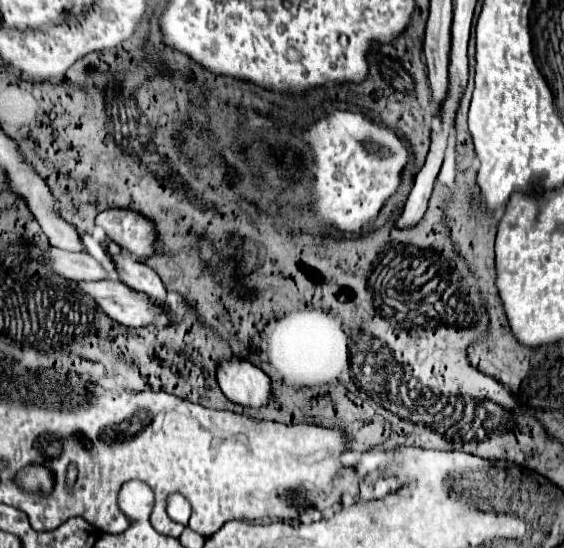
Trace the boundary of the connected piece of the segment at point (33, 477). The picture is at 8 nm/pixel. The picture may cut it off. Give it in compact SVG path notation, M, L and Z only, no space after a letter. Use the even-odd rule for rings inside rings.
M29 466L27 470L23 470L23 474L17 476L19 484L25 492L41 492L41 494L49 494L53 490L53 478L51 472L43 466Z

